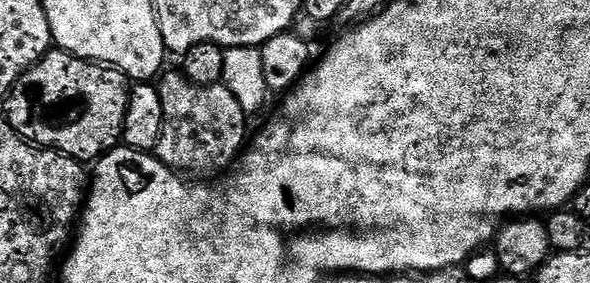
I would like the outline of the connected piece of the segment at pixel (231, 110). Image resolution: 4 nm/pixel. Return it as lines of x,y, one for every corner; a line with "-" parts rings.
178,69
169,70
157,82
163,123
153,151
155,157
160,158
170,170
187,176
211,176
207,174
214,170
226,171
240,157
248,141
248,115
243,113
241,104
237,104
227,86
198,86

